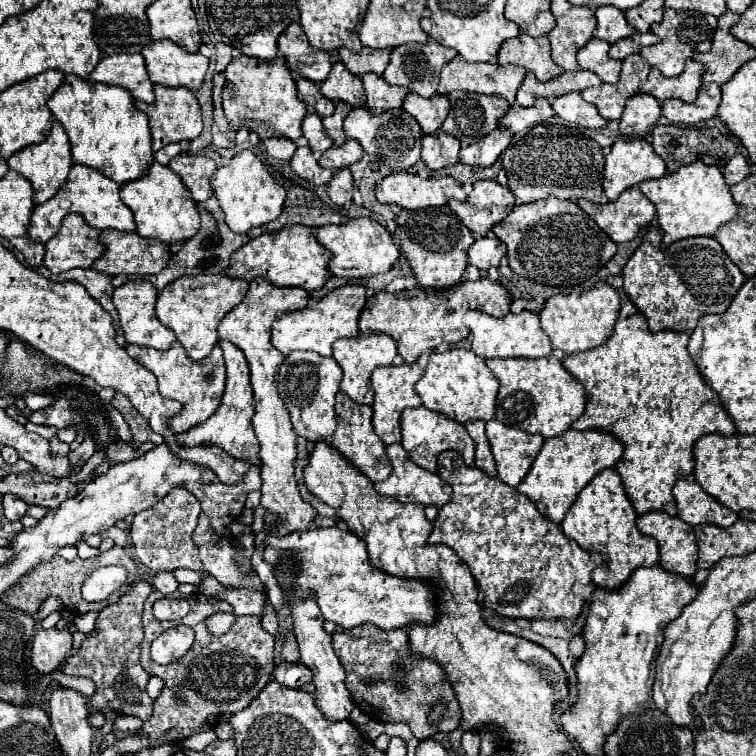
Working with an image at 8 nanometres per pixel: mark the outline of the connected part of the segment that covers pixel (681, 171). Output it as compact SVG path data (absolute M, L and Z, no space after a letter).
M701 161L683 165L661 179L643 181L639 189L657 209L657 221L663 231L663 249L679 239L713 235L719 225L737 215L737 205L731 197L729 185L723 181L723 173L717 167L709 167Z

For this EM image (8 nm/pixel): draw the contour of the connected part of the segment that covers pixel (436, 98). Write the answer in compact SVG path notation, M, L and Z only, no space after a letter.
M409 93L405 97L403 109L417 119L417 123L423 129L423 135L431 135L441 129L447 113L449 113L449 99L443 95L433 95L431 99L417 97L415 93Z

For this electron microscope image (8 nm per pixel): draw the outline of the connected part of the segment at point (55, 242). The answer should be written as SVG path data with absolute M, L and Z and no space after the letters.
M69 213L53 239L45 243L43 265L51 273L63 273L75 267L89 269L105 251L99 243L99 231L89 227L77 213Z

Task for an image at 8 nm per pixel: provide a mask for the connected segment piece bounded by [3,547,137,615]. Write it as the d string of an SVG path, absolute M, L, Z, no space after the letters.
M113 547L105 553L99 553L97 557L91 557L91 559L79 559L75 557L73 561L65 561L63 557L55 555L51 561L45 561L45 563L39 563L35 569L27 571L25 577L19 579L17 585L13 585L11 589L7 589L3 593L3 603L13 607L13 609L19 609L23 613L29 613L29 615L35 615L37 609L41 607L43 599L51 597L51 595L57 595L63 599L63 605L71 611L79 611L79 613L85 613L85 611L101 611L105 609L111 601L115 601L117 597L113 595L111 599L105 599L105 601L99 601L99 603L87 603L85 599L81 599L81 585L85 581L85 577L89 577L97 567L101 565L127 565L127 573L129 573L129 579L131 579L131 585L137 577L137 565L135 561L127 555L127 551L123 547Z

